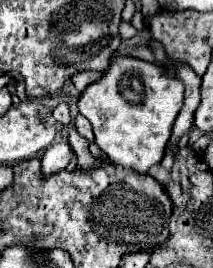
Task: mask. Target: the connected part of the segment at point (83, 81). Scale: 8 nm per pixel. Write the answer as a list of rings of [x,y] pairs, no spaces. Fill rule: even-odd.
[[[80,71],[80,73],[76,73],[74,77],[72,77],[72,83],[74,83],[74,87],[78,89],[78,91],[84,91],[90,83],[94,83],[96,79],[100,77],[100,73],[96,73],[96,71]]]

